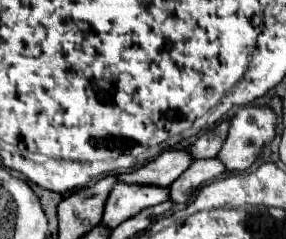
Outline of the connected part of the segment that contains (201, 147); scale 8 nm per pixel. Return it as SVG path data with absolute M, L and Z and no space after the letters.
M222 120L214 130L204 132L192 146L192 156L194 158L212 158L218 154L218 150L222 148L222 142L226 142L226 134L228 134L228 126L230 120Z

